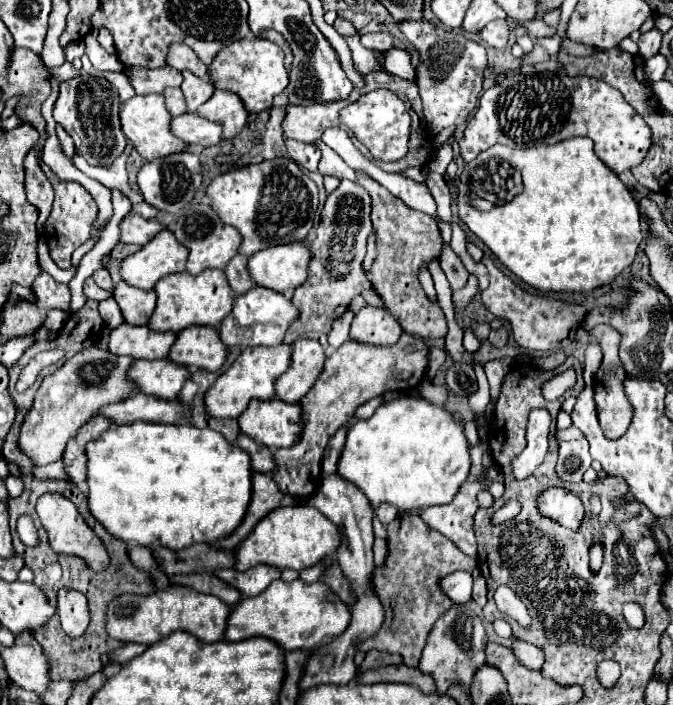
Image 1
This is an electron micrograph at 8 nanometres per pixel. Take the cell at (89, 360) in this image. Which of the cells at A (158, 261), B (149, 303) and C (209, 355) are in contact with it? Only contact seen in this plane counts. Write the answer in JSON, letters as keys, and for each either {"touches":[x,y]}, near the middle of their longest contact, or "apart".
{"A":"apart","B":"apart","C":"apart"}

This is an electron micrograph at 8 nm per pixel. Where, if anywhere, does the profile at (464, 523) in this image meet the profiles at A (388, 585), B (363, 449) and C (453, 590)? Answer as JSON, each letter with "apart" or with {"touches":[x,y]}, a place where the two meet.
{"A":{"touches":[446,537]},"B":{"touches":[448,502]},"C":"apart"}

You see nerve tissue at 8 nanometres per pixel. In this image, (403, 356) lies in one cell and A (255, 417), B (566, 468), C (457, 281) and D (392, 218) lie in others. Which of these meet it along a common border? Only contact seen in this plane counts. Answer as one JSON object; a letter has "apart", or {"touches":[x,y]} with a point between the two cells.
{"A":{"touches":[302,432]},"B":"apart","C":"apart","D":{"touches":[416,336]}}

